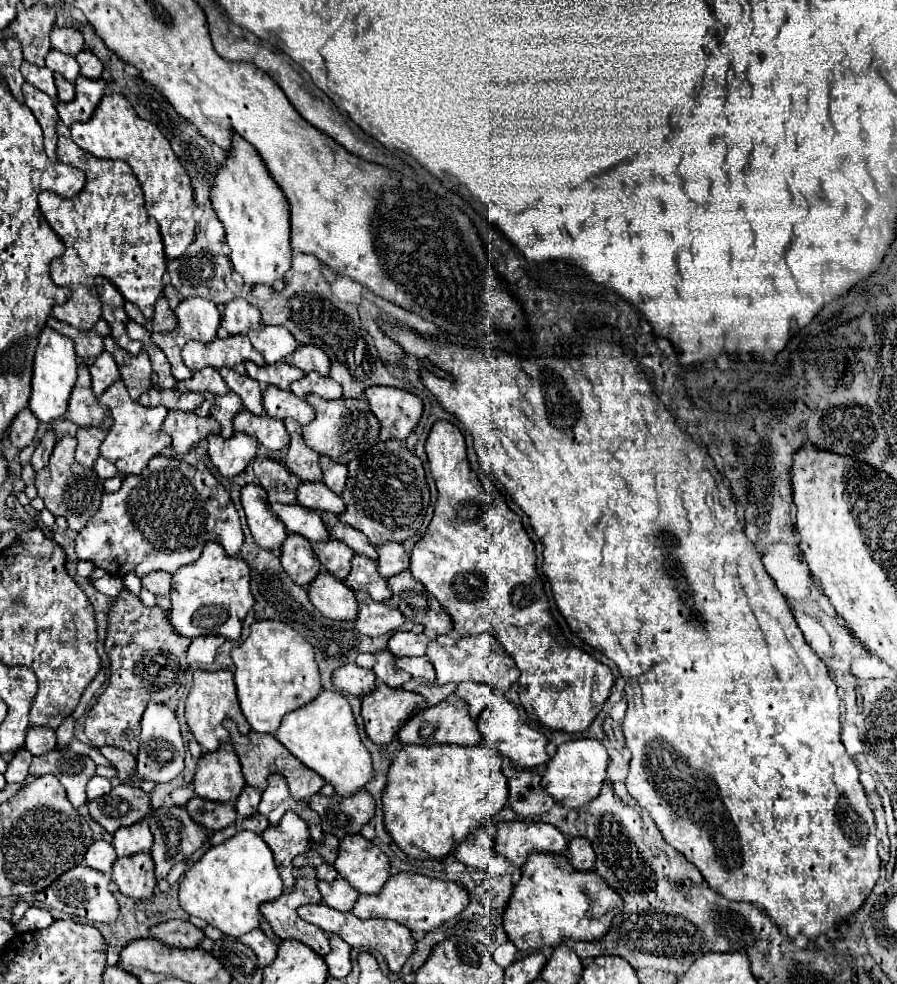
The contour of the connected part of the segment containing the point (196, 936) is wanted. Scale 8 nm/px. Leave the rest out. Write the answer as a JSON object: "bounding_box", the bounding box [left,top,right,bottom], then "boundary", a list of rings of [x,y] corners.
{"bounding_box":[152,920,204,948],"boundary":[[[168,920],[152,928],[152,936],[168,946],[176,948],[196,948],[204,938],[204,932],[192,926],[188,920]]]}

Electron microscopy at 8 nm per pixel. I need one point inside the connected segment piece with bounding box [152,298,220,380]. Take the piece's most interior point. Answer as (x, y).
(198, 319)

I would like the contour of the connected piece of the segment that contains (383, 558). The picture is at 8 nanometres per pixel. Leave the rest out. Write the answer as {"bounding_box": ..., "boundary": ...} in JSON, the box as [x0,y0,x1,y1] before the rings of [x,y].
{"bounding_box":[376,542,408,578],"boundary":[[[386,542],[376,548],[378,550],[378,572],[384,578],[390,578],[392,574],[398,574],[402,570],[408,570],[408,554],[402,544]]]}

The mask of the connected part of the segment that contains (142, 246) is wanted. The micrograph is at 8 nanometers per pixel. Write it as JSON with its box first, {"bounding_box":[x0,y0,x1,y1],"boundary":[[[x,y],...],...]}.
{"bounding_box":[38,122,166,330],"boundary":[[[58,122],[56,130],[58,130],[58,148],[56,148],[58,160],[84,170],[86,184],[84,184],[82,192],[78,192],[72,198],[58,196],[56,192],[42,192],[38,196],[40,210],[42,210],[44,218],[48,220],[52,230],[58,234],[58,238],[66,246],[66,252],[50,262],[50,276],[58,286],[66,286],[72,292],[72,296],[68,298],[66,304],[52,308],[52,316],[60,322],[66,322],[66,324],[78,328],[78,330],[92,328],[94,322],[100,320],[100,298],[94,288],[94,278],[104,276],[120,290],[120,294],[128,302],[134,302],[146,318],[152,318],[154,304],[162,296],[162,290],[164,290],[162,274],[166,272],[166,258],[164,258],[164,246],[162,246],[158,222],[146,214],[140,182],[136,180],[132,168],[124,160],[100,160],[100,158],[88,154],[86,150],[76,146],[76,142],[70,138],[70,130],[62,122]]]}

